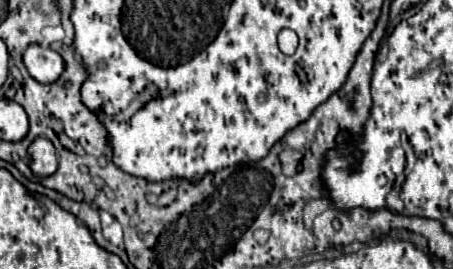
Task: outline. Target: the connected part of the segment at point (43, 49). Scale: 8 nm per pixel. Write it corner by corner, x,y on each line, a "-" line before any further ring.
41,44
27,46
27,50
23,52
23,64
29,74
41,84
51,84
53,80
57,80
65,66
63,58
55,50

